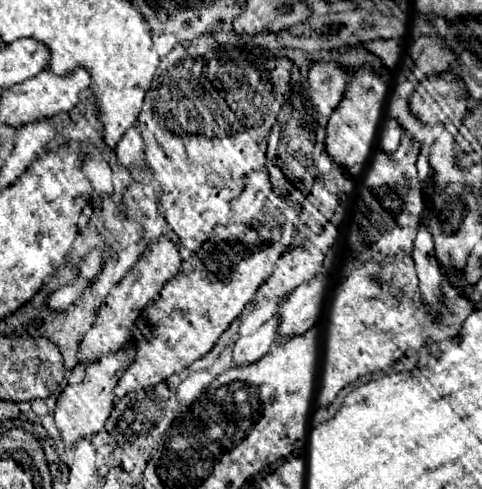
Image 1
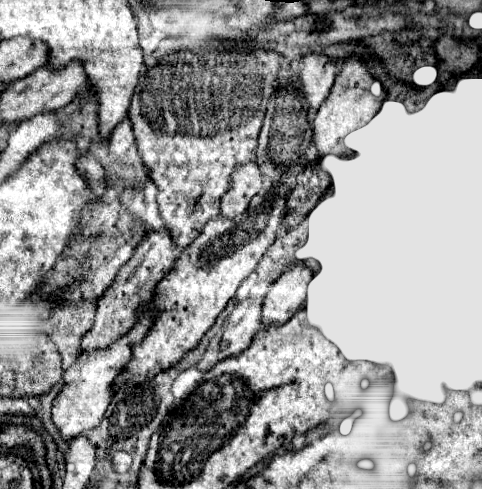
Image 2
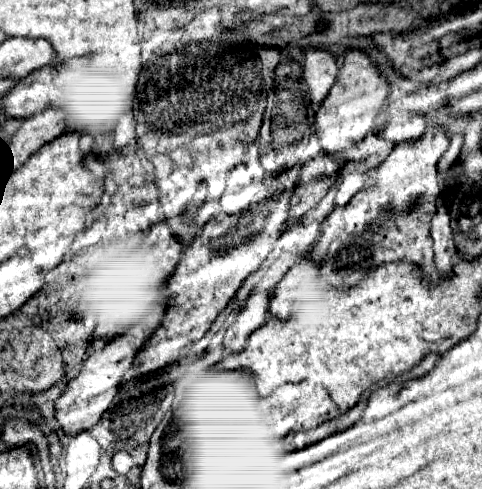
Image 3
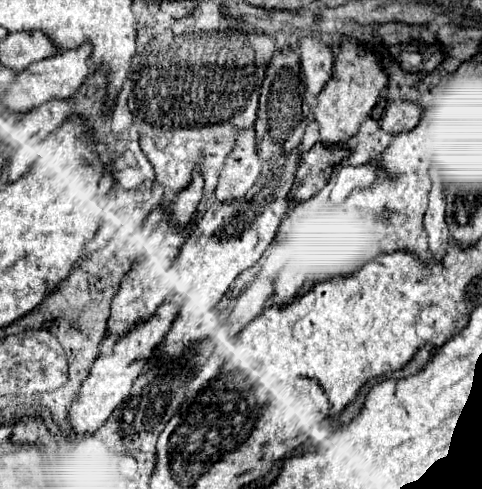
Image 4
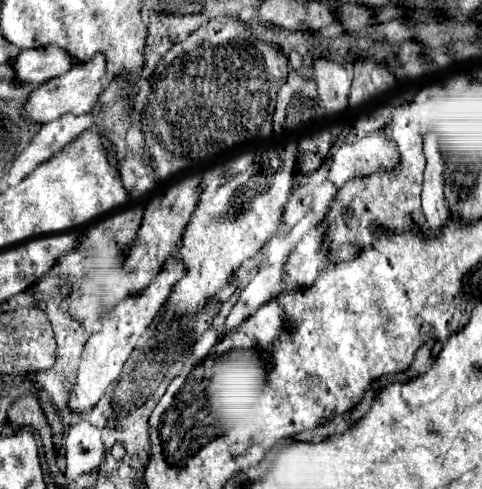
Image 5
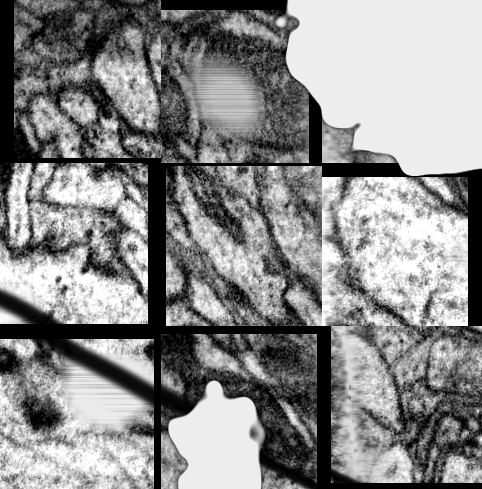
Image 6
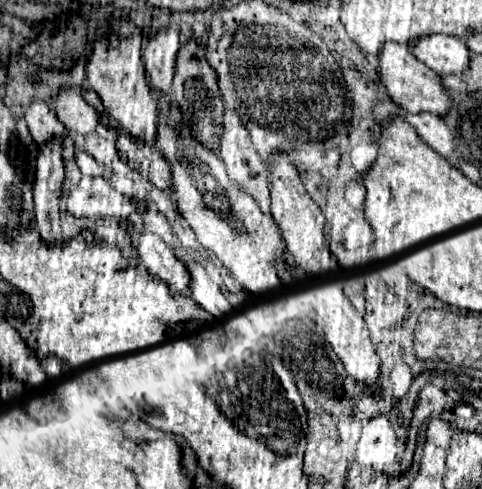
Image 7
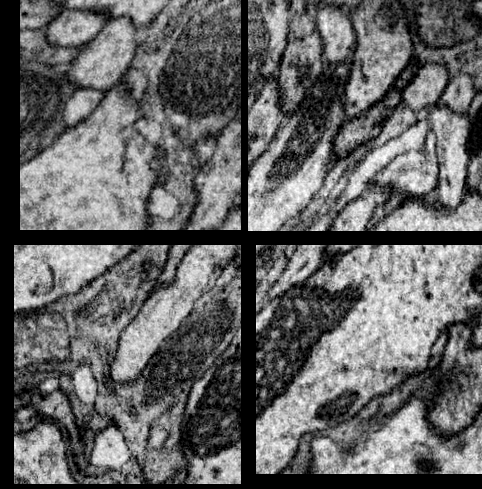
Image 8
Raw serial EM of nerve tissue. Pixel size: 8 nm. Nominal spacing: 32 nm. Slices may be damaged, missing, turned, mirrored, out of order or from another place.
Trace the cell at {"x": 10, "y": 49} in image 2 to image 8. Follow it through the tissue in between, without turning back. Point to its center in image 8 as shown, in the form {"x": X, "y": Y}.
{"x": 75, "y": 27}

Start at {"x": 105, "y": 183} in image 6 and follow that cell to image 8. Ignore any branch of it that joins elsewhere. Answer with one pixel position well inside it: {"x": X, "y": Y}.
{"x": 416, "y": 173}

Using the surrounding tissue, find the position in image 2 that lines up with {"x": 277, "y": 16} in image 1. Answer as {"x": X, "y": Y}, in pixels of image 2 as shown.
{"x": 266, "y": 14}

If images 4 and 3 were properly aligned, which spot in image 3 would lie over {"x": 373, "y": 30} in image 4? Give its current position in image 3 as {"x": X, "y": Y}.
{"x": 379, "y": 35}

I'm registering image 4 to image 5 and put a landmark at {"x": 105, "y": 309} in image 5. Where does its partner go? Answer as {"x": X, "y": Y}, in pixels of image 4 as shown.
{"x": 117, "y": 329}

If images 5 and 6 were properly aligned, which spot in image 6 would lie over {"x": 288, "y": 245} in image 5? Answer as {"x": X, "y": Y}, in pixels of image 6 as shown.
{"x": 188, "y": 266}

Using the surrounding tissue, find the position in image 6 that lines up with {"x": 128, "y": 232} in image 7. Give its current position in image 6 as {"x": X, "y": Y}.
{"x": 100, "y": 224}

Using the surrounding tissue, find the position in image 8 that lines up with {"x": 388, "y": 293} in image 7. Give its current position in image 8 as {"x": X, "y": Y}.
{"x": 94, "y": 304}

